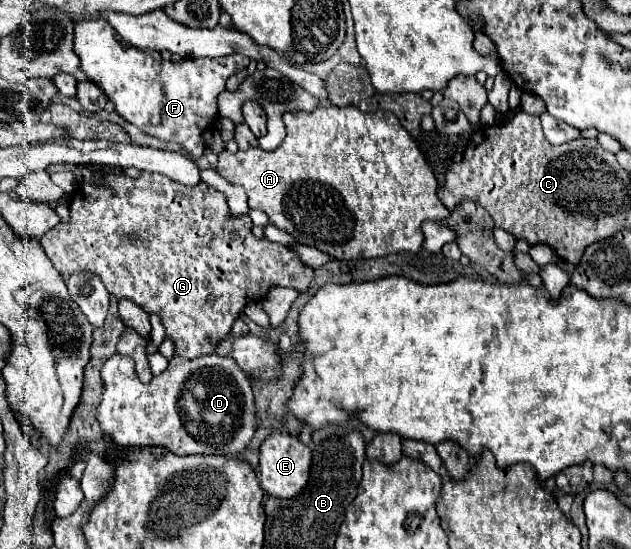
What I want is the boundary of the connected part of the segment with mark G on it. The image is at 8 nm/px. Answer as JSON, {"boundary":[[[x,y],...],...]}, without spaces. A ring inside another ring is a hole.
{"boundary":[[[108,173],[106,179],[116,193],[80,183],[70,203],[70,221],[48,231],[40,243],[62,277],[88,269],[102,279],[114,297],[126,297],[144,311],[158,313],[168,337],[174,339],[176,355],[194,359],[214,353],[216,341],[230,333],[232,323],[242,315],[244,307],[250,301],[264,299],[270,287],[292,287],[300,293],[308,289],[314,271],[284,245],[256,239],[250,217],[232,215],[226,197],[214,187],[206,183],[184,187],[154,173],[142,173],[138,179]]]}

